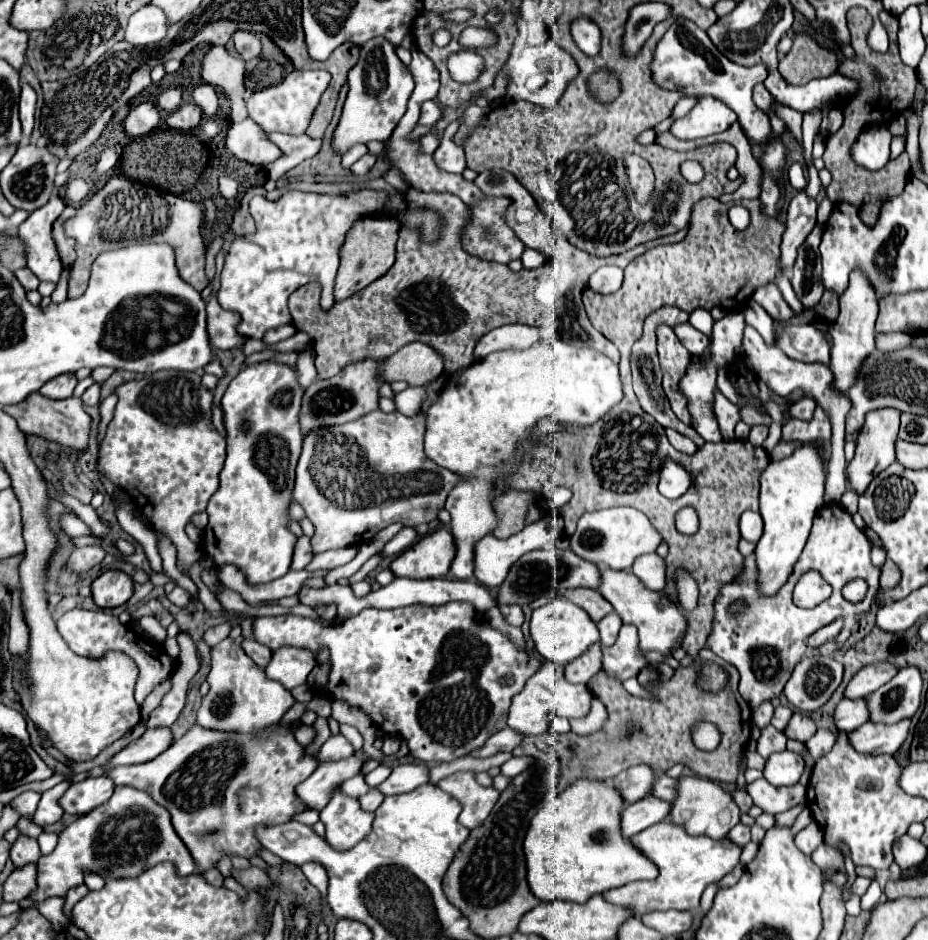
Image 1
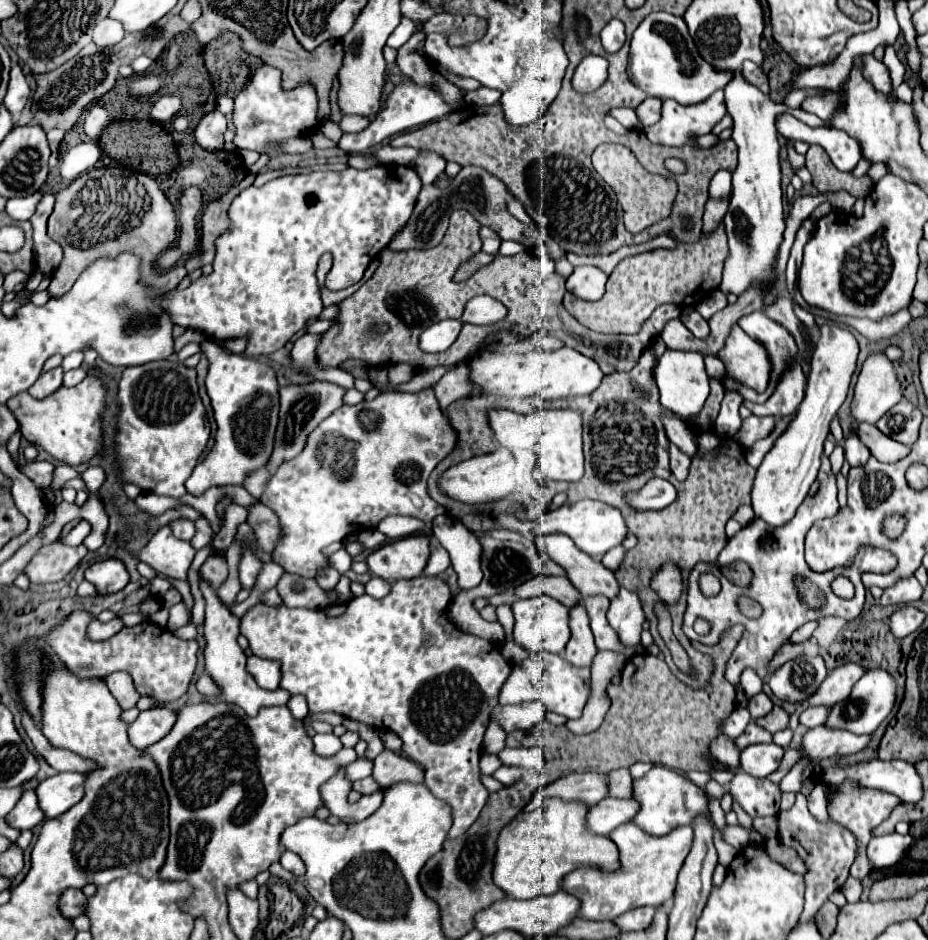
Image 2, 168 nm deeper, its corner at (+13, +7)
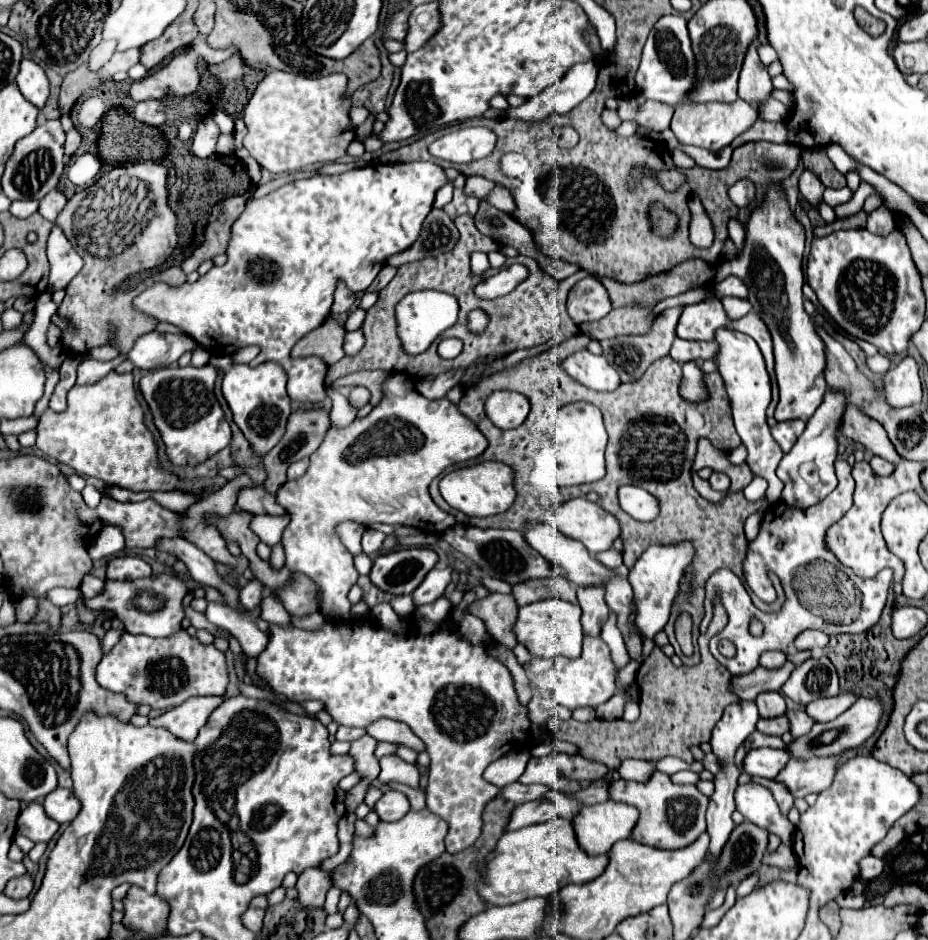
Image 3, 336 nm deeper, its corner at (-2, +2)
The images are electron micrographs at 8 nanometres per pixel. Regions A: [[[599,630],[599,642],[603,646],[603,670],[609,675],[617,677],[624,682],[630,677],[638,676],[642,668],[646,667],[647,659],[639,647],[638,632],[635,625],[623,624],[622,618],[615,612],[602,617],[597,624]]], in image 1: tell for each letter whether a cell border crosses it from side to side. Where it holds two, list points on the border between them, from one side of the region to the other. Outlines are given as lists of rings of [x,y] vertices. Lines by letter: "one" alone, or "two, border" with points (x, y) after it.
A: two, border (623, 624), (615, 640), (609, 646), (603, 648)

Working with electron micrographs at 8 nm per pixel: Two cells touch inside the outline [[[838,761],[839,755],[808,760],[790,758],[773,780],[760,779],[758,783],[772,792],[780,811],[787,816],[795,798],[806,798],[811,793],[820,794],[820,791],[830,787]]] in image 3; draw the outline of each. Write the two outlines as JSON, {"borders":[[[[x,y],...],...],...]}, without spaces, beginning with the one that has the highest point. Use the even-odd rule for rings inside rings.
{"borders":[[[[839,755],[808,760],[790,758],[773,780],[784,785],[795,798],[806,798],[811,793],[820,794],[820,791],[830,787],[838,761]]],[[[760,779],[758,783],[763,787],[767,787],[769,791],[772,792],[772,795],[776,800],[776,804],[779,805],[780,811],[787,816],[790,809],[793,808],[795,800],[795,797],[791,795],[790,791],[784,788],[784,785],[775,783],[774,780]]]]}

